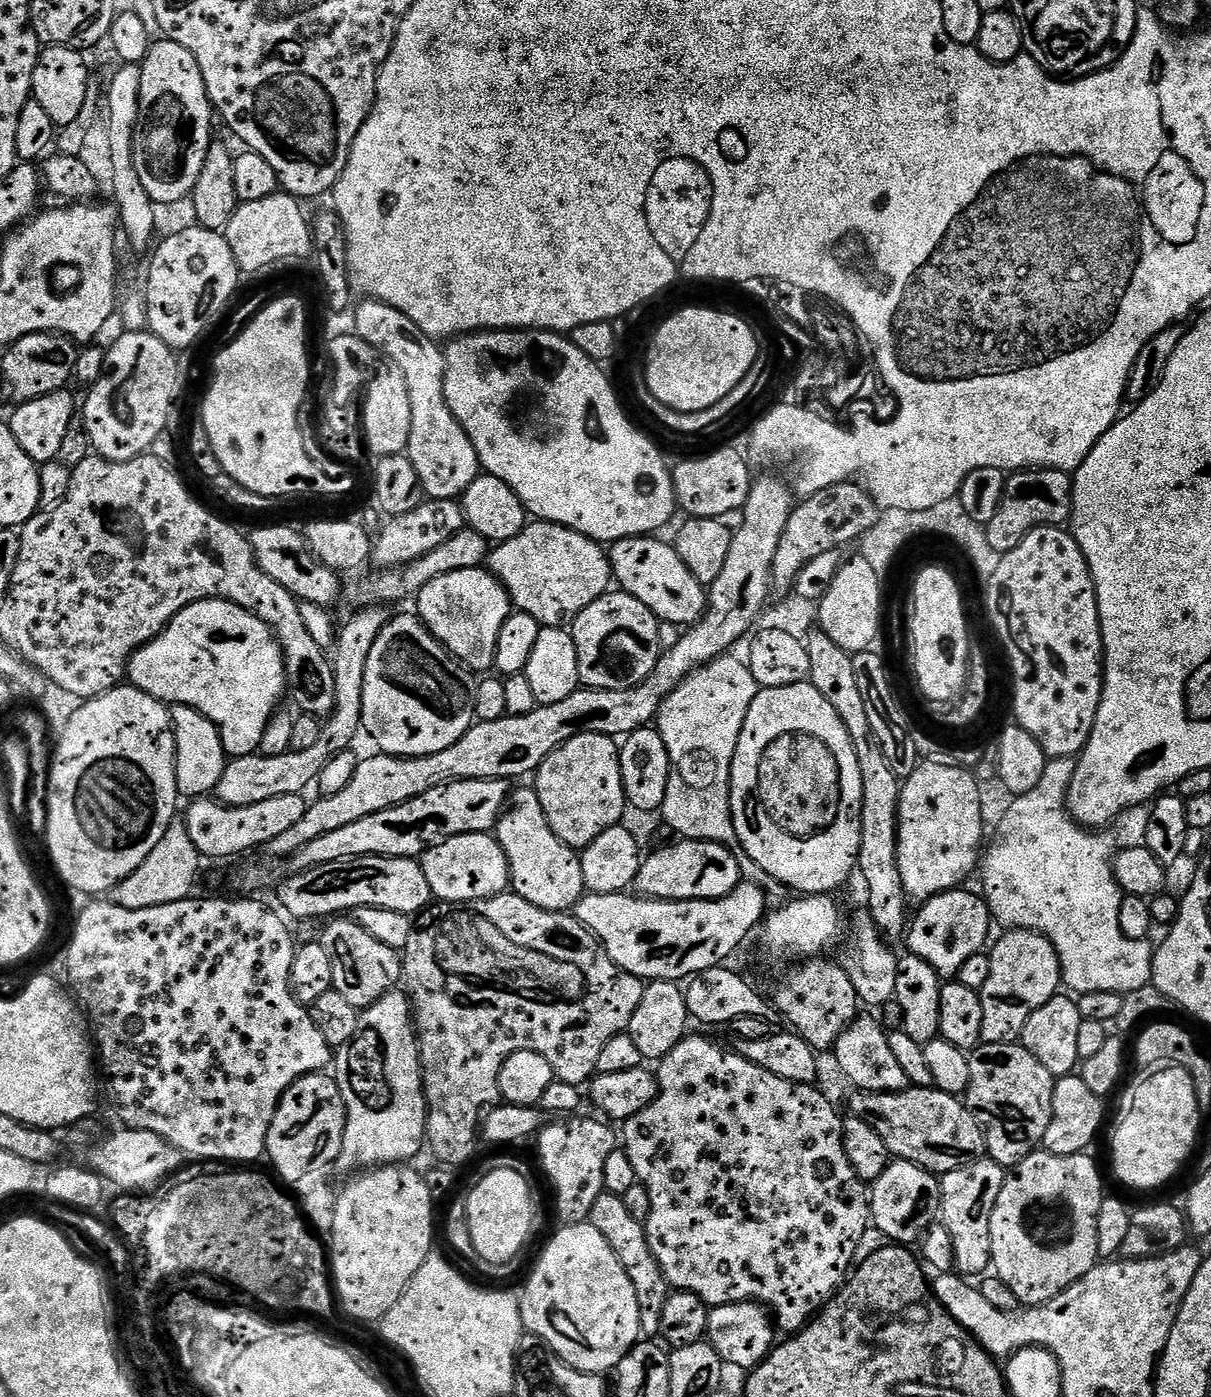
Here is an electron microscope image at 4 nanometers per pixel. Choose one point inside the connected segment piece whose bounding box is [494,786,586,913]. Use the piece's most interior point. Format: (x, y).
(543, 871)

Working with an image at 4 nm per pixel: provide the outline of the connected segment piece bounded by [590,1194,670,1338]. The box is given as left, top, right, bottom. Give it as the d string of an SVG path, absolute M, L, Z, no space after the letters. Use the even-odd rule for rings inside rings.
M611 1194L602 1195L598 1198L598 1202L594 1202L590 1222L600 1231L602 1238L610 1242L610 1250L614 1250L618 1262L622 1264L622 1270L626 1272L634 1286L634 1294L638 1300L641 1333L648 1338L659 1337L662 1306L666 1306L668 1301L670 1285L650 1250L644 1225L630 1218L630 1213L623 1205L621 1197Z

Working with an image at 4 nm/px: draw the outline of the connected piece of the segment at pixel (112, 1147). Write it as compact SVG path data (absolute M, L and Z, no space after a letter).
M120 1130L117 1136L101 1139L98 1150L87 1153L93 1169L109 1184L122 1192L150 1192L152 1188L172 1173L182 1161L182 1154L172 1144L167 1144L161 1136L139 1130Z

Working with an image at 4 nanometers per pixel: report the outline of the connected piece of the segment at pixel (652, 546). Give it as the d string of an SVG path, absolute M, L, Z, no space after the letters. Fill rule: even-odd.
M655 535L627 536L625 540L611 541L607 549L608 563L612 565L615 583L628 592L642 606L646 606L657 620L668 624L691 626L704 615L706 590L686 570L675 547Z

